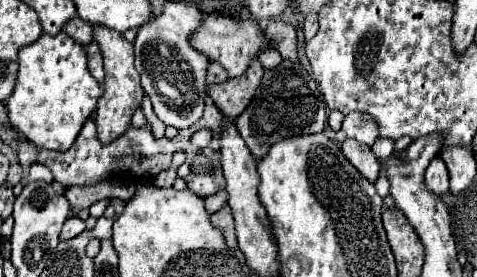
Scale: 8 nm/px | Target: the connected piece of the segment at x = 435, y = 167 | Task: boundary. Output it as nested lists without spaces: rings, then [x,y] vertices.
[[[435,157],[425,173],[425,185],[427,189],[431,189],[437,195],[443,195],[445,191],[449,191],[449,173],[447,167],[443,163],[441,157]]]

